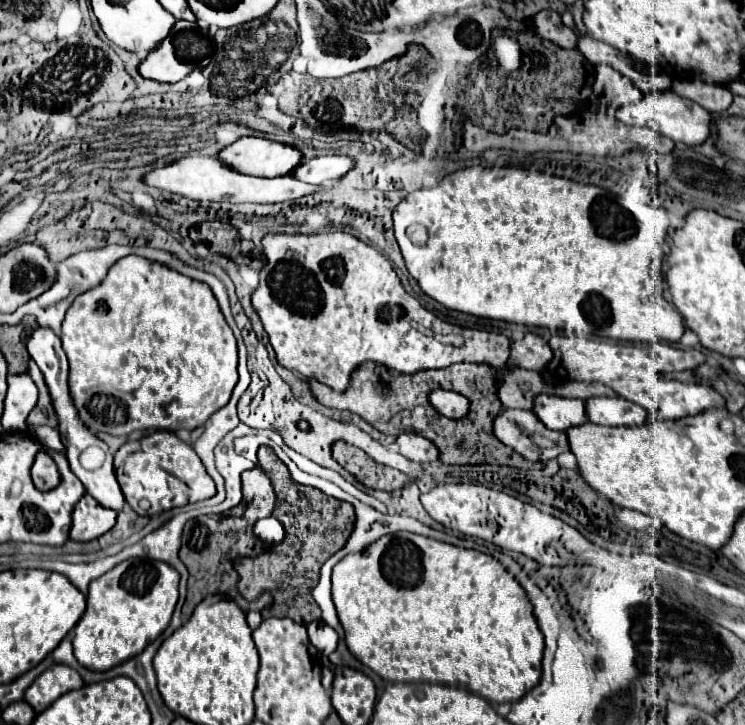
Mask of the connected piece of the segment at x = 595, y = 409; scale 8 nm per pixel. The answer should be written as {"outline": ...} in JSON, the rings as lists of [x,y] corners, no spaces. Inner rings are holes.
{"outline":[[[593,396],[585,402],[585,412],[589,422],[603,426],[639,426],[647,416],[641,406],[619,396]]]}

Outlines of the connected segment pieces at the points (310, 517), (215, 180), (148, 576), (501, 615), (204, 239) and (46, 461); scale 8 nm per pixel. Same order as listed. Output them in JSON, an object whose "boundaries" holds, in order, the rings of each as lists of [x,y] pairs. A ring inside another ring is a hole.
{"boundaries":[[[[269,446],[259,448],[259,468],[269,476],[275,488],[277,506],[273,510],[273,516],[279,522],[283,522],[285,538],[283,542],[275,544],[271,550],[257,558],[239,558],[235,562],[239,574],[237,588],[245,600],[257,598],[267,588],[273,596],[273,606],[269,608],[271,616],[291,618],[295,622],[309,624],[321,618],[321,610],[311,596],[311,588],[319,580],[319,568],[351,536],[355,526],[355,510],[349,502],[329,498],[317,488],[293,482],[287,466],[277,458],[277,454]]],[[[187,156],[163,168],[153,168],[149,170],[149,186],[199,202],[255,202],[255,204],[275,204],[321,190],[321,186],[311,186],[291,176],[275,176],[275,178],[245,176],[219,162],[217,156],[197,156],[197,158]],[[265,182],[269,182],[271,186],[265,186]]],[[[129,558],[89,584],[87,608],[75,626],[73,650],[81,666],[105,672],[137,656],[169,624],[177,604],[179,574],[173,566],[151,558]]],[[[397,532],[397,534],[387,534],[381,536],[377,542],[369,544],[363,552],[357,554],[347,554],[341,562],[335,564],[333,576],[331,576],[331,594],[333,594],[333,604],[337,608],[339,622],[345,630],[345,642],[351,654],[365,666],[369,666],[375,674],[379,674],[387,682],[435,682],[435,684],[449,684],[449,686],[459,686],[469,692],[475,692],[489,700],[491,704],[501,704],[501,702],[515,702],[523,694],[527,694],[541,676],[541,658],[543,658],[543,634],[537,626],[533,606],[521,588],[521,584],[515,580],[515,576],[493,556],[481,554],[477,550],[467,550],[459,548],[447,542],[439,542],[433,538],[425,538],[421,534],[413,532]]],[[[203,222],[203,224],[197,224],[189,230],[189,236],[193,242],[201,242],[201,244],[207,244],[207,248],[211,252],[217,252],[217,254],[223,254],[223,256],[231,256],[235,258],[237,254],[237,230],[227,224],[227,222]]],[[[43,452],[37,454],[37,458],[31,468],[31,476],[35,487],[43,492],[49,491],[60,482],[60,474],[52,458]]]]}

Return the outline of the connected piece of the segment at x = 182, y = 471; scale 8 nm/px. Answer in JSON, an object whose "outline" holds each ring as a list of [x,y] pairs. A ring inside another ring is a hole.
{"outline":[[[151,432],[141,440],[125,442],[115,452],[115,476],[125,502],[141,516],[159,514],[215,496],[215,482],[205,472],[197,452],[173,432]],[[141,500],[147,500],[149,508],[143,508],[143,504],[139,504]]]}

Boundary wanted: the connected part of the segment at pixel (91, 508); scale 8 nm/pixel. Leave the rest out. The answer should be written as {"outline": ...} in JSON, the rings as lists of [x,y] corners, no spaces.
{"outline":[[[85,494],[73,512],[73,526],[71,526],[71,540],[89,542],[105,534],[113,528],[117,512],[111,508],[101,506],[93,496]]]}

